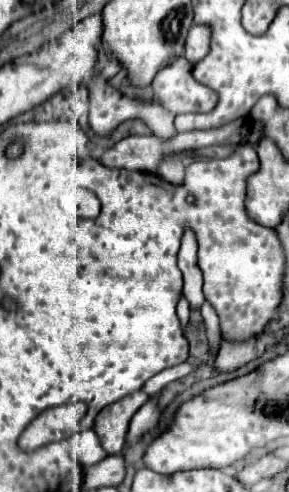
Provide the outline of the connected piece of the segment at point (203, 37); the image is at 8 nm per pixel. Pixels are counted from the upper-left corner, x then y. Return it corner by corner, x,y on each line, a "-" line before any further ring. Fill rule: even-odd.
192,26
186,38
184,58
194,66
208,54
210,48
210,30
206,26

